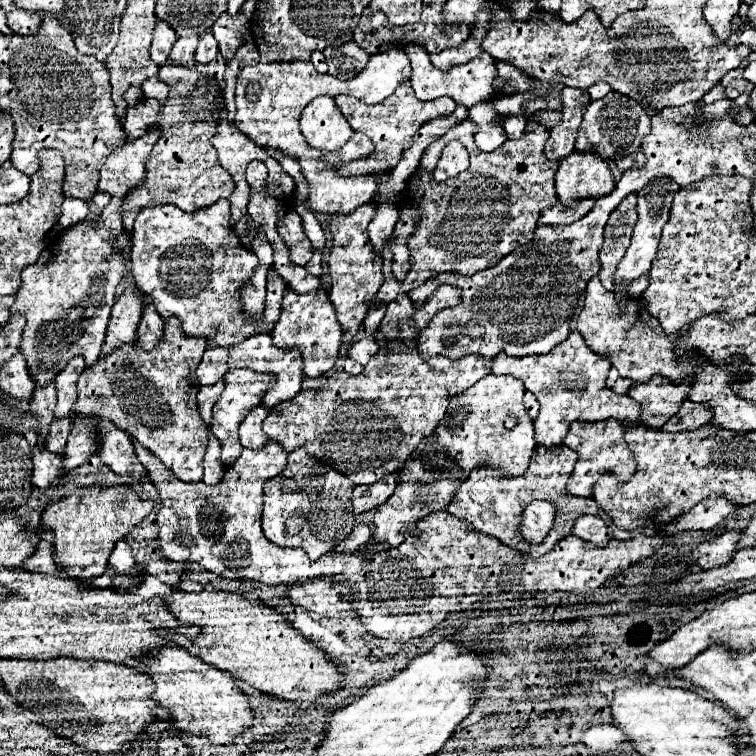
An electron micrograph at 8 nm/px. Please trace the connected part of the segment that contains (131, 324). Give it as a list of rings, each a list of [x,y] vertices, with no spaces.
[[[134,282],[124,290],[124,294],[118,298],[118,302],[112,308],[110,322],[106,328],[106,340],[102,348],[102,356],[112,354],[122,344],[134,344],[136,342],[136,328],[140,322],[142,312],[142,296],[138,294],[138,288]]]

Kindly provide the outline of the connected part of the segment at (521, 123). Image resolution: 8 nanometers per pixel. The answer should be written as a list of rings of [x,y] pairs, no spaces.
[[[516,114],[516,116],[506,116],[504,122],[504,132],[508,134],[508,138],[518,138],[524,134],[524,126],[526,126],[526,118],[524,114]]]

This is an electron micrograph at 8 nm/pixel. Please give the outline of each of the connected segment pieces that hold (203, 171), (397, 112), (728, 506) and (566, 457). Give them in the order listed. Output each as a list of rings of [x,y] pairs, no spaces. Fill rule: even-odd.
[[[166,64],[160,66],[158,78],[168,82],[170,92],[164,104],[154,99],[145,99],[126,112],[126,141],[144,135],[152,129],[160,130],[160,138],[152,148],[152,154],[146,162],[146,174],[142,184],[134,188],[124,198],[122,208],[122,224],[130,234],[134,218],[142,208],[158,206],[158,204],[176,204],[184,212],[196,212],[200,208],[208,208],[220,198],[228,198],[234,190],[232,176],[218,164],[216,150],[210,144],[210,138],[216,134],[216,118],[222,114],[222,92],[216,80],[200,78],[200,74],[190,66]]]
[[[404,80],[404,84],[400,84],[400,88],[396,88],[396,92],[380,104],[366,104],[362,100],[350,98],[350,96],[336,96],[336,104],[338,104],[340,112],[348,118],[348,124],[354,128],[354,132],[364,132],[366,136],[370,136],[370,140],[374,142],[374,150],[376,150],[370,158],[354,160],[348,166],[340,168],[338,174],[342,174],[342,176],[380,174],[380,172],[394,170],[402,158],[402,148],[410,148],[418,128],[438,116],[450,116],[456,108],[456,102],[452,98],[438,98],[432,102],[418,100],[414,96],[410,80]]]
[[[708,498],[696,504],[692,510],[684,512],[676,524],[666,524],[662,532],[666,534],[678,534],[686,530],[712,530],[716,528],[730,512],[734,512],[738,506],[732,504],[726,498]]]
[[[558,444],[552,448],[544,448],[544,446],[536,446],[532,460],[528,464],[528,470],[522,476],[516,478],[502,478],[502,472],[490,470],[490,468],[474,468],[466,480],[460,484],[458,492],[454,494],[452,502],[448,504],[448,512],[458,516],[460,520],[470,522],[478,532],[488,534],[498,538],[502,544],[516,548],[532,558],[540,558],[546,552],[550,552],[558,540],[566,538],[572,534],[572,524],[576,522],[576,516],[584,516],[584,514],[594,514],[594,516],[602,516],[602,520],[608,524],[610,532],[614,534],[616,540],[628,540],[632,536],[638,536],[640,532],[648,534],[648,528],[636,528],[636,530],[622,530],[616,528],[616,524],[612,520],[608,520],[608,516],[604,516],[604,512],[600,510],[600,506],[596,504],[594,498],[576,498],[576,496],[568,496],[564,494],[566,488],[566,480],[576,464],[578,456],[572,448]],[[532,500],[548,500],[556,504],[556,520],[554,526],[550,530],[550,534],[546,536],[546,540],[542,544],[528,544],[518,536],[518,526],[520,526],[520,518],[522,518],[522,510],[526,508],[526,504],[530,504]]]

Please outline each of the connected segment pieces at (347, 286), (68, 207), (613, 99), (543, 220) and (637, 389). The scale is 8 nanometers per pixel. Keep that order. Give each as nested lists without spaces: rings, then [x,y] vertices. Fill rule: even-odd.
[[[364,204],[356,208],[352,214],[334,214],[330,220],[330,234],[332,234],[332,248],[330,248],[330,276],[332,276],[332,286],[330,286],[330,302],[334,304],[338,312],[338,322],[342,324],[342,344],[352,344],[356,332],[360,330],[368,304],[374,300],[376,292],[382,286],[382,258],[374,254],[374,248],[368,240],[366,226],[374,218],[376,206],[374,204]]]
[[[66,198],[60,216],[60,226],[72,226],[78,220],[84,220],[86,216],[88,216],[88,204],[84,204],[78,198]]]
[[[610,92],[600,100],[590,102],[582,126],[578,130],[578,140],[576,140],[576,152],[596,152],[602,160],[614,160],[616,156],[624,154],[634,154],[638,152],[644,134],[650,132],[650,116],[648,112],[632,98]]]
[[[586,198],[586,200],[578,200],[576,204],[572,204],[572,206],[568,206],[568,208],[564,208],[564,204],[556,202],[552,208],[548,208],[548,210],[542,212],[538,224],[540,224],[540,226],[544,226],[544,224],[548,224],[548,226],[572,224],[572,222],[580,220],[582,216],[586,216],[586,214],[594,208],[594,202],[596,202],[596,200]]]
[[[660,374],[652,376],[646,384],[632,384],[628,396],[632,400],[638,400],[642,408],[640,420],[636,424],[660,430],[688,398],[690,384],[692,378],[686,378],[684,382],[672,382]]]

